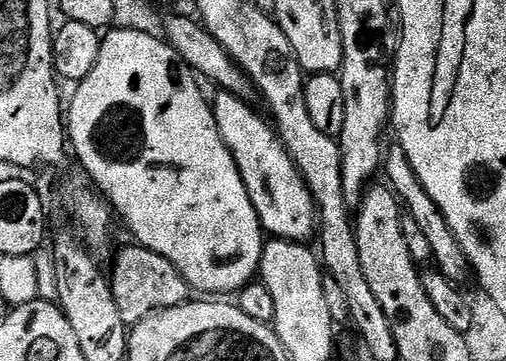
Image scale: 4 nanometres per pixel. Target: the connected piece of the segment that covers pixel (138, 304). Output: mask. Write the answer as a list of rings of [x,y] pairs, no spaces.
[[[129,246],[119,249],[114,268],[108,271],[108,282],[120,313],[120,321],[133,325],[158,311],[178,307],[191,298],[192,289],[172,261],[160,257],[160,253],[152,253],[146,247]]]

